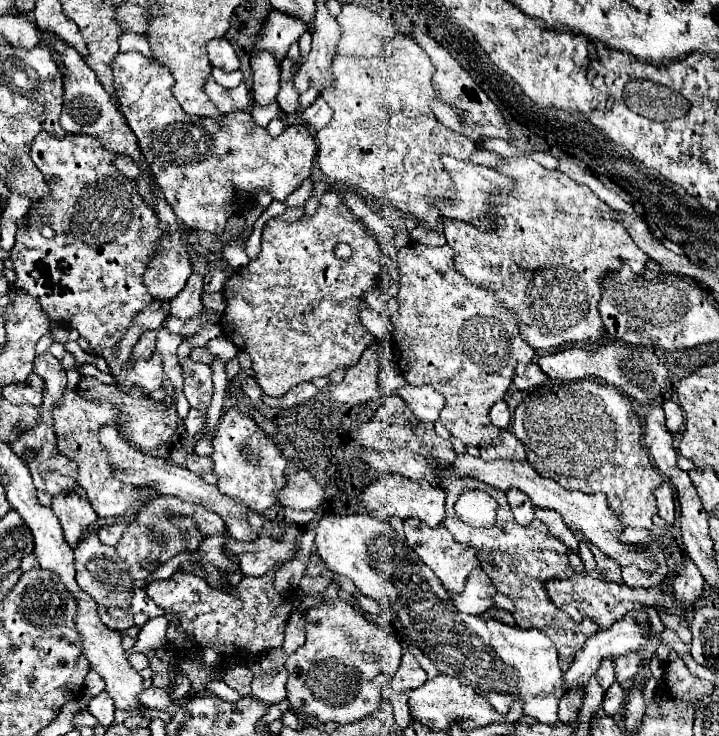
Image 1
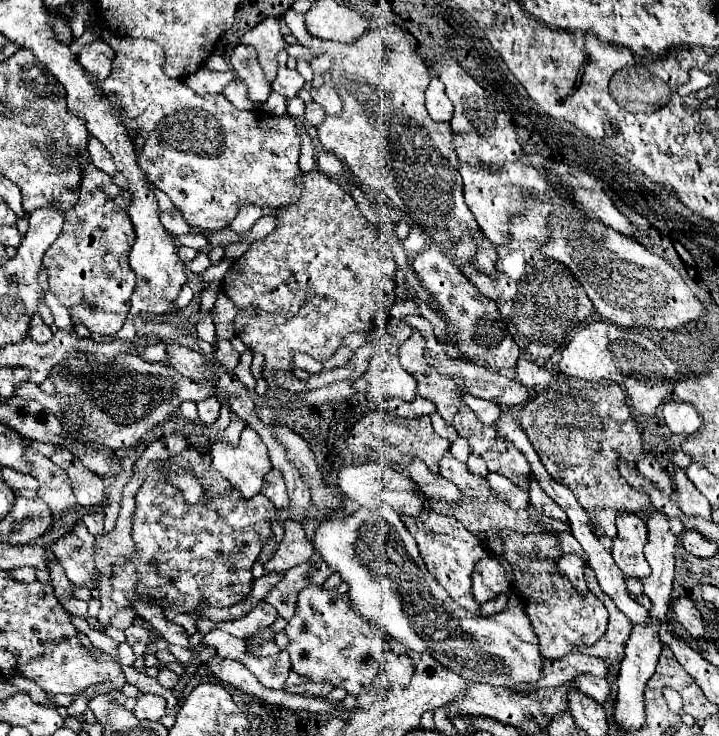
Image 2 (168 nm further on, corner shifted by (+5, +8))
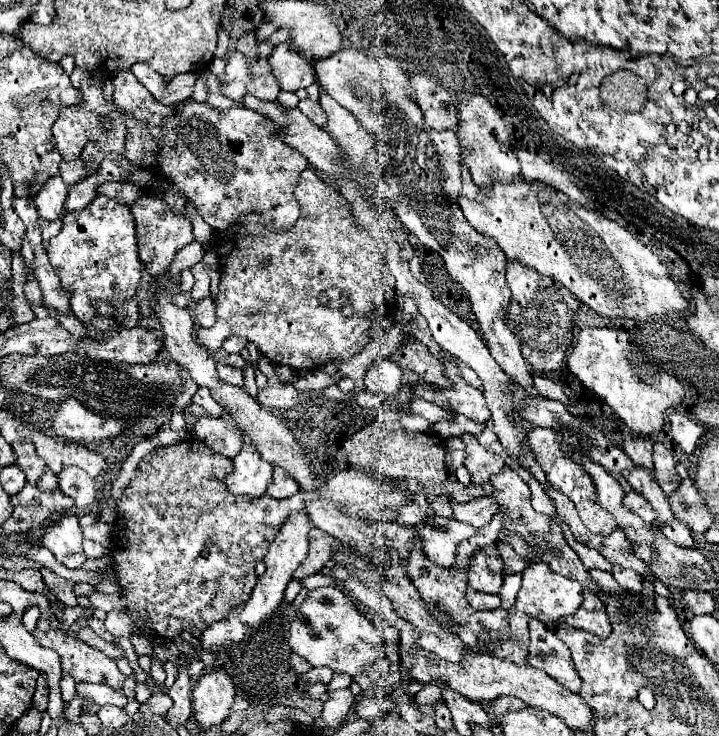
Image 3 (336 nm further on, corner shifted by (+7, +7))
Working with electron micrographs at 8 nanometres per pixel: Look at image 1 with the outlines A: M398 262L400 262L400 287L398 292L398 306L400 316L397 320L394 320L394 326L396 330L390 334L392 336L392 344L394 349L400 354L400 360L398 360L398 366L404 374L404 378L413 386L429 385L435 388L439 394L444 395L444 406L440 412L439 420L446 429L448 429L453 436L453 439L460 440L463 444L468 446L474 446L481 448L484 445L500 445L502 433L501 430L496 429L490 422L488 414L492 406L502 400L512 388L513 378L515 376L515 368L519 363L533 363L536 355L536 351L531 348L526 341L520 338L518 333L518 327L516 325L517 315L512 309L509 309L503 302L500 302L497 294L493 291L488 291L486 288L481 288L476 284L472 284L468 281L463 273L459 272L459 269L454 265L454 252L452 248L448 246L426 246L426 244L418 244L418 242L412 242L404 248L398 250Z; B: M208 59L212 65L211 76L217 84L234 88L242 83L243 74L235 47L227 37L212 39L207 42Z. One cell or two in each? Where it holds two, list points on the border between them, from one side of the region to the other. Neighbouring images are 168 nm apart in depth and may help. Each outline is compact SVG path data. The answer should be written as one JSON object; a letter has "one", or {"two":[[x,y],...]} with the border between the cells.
{"A":"one","B":{"two":[[212,67],[221,67],[226,71],[238,69]]}}

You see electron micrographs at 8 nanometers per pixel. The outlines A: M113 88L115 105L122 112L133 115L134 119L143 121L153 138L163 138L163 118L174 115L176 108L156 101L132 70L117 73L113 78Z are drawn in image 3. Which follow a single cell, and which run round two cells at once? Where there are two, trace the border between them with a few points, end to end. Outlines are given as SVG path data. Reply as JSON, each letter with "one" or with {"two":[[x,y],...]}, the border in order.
{"A":"one"}

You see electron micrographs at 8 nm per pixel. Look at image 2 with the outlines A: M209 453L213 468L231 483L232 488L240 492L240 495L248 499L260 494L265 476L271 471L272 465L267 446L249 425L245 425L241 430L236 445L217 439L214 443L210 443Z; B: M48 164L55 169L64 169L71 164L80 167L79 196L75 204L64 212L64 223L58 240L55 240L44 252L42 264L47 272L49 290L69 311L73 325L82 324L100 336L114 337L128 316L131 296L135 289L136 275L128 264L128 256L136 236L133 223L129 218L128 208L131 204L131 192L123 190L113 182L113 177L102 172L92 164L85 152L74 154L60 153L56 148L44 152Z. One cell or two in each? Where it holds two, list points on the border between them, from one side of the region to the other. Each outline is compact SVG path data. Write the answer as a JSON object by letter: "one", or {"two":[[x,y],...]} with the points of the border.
{"A":"one","B":"one"}

